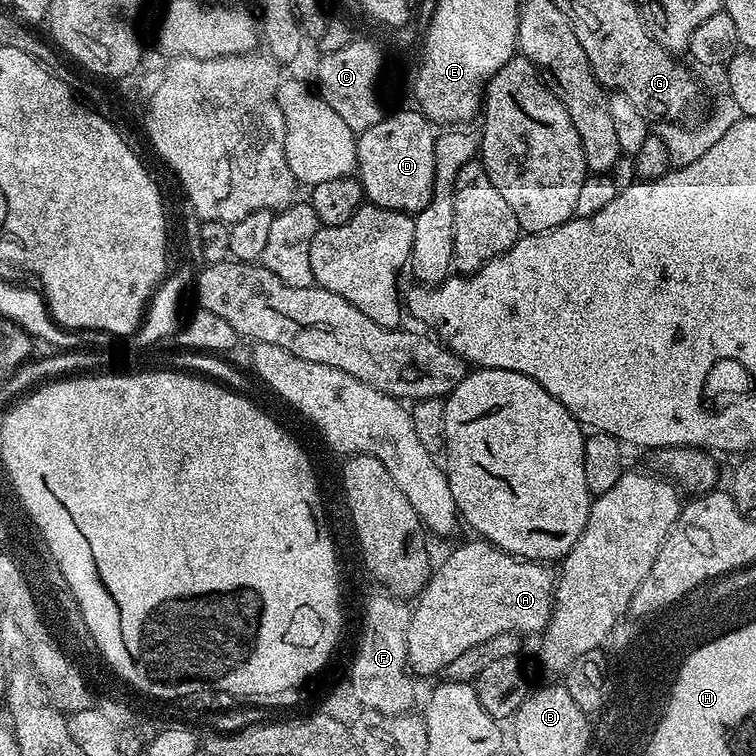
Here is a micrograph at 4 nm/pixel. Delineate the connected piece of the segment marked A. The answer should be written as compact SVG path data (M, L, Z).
M471 538L465 544L460 544L444 561L439 565L435 565L434 571L428 578L428 584L420 595L415 597L414 607L412 608L412 617L410 618L410 626L408 627L408 633L406 634L406 650L408 651L408 666L409 669L417 677L420 676L432 676L435 674L443 673L446 666L450 666L450 662L454 662L454 658L458 658L458 654L464 653L466 650L470 650L470 646L478 646L482 642L486 642L490 638L494 638L500 634L506 634L507 632L516 634L525 634L524 632L536 632L536 634L543 633L544 627L548 625L548 620L552 617L552 602L554 599L554 572L551 567L545 566L543 563L535 560L521 560L518 556L512 556L508 552L504 552L498 546L494 546L488 540L482 540L479 538Z

